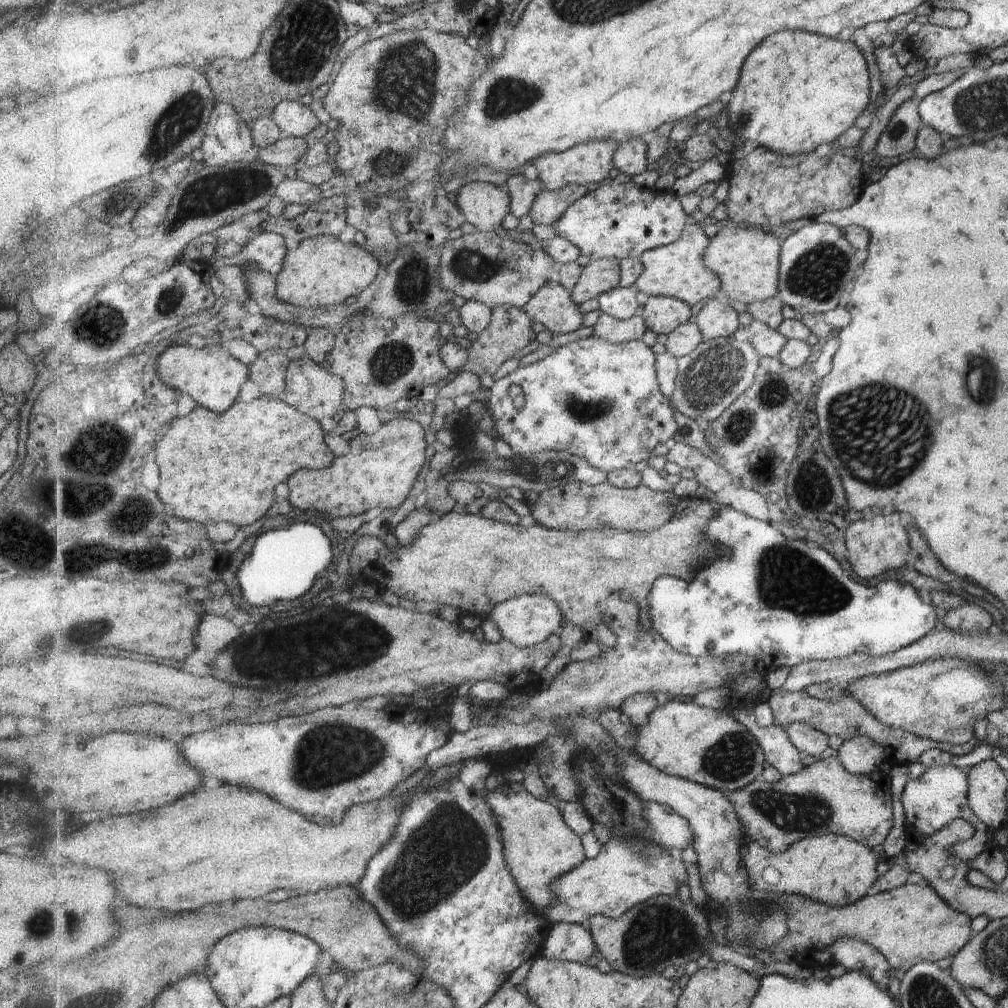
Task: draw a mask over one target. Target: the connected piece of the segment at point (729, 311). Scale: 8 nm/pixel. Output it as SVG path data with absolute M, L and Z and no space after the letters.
M723 297L708 301L694 320L705 341L733 337L735 330L742 328L739 314Z

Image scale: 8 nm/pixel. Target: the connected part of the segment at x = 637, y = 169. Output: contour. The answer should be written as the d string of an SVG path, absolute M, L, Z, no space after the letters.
M641 138L626 141L615 152L615 167L629 177L647 171L649 146Z

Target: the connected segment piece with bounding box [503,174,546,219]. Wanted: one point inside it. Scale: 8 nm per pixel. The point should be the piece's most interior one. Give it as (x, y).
(523, 192)

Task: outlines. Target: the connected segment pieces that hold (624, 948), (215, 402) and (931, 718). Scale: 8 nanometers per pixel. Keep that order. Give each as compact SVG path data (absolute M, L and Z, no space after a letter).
M657 896L639 906L633 906L622 918L613 919L604 915L590 918L590 934L594 936L599 952L609 960L614 971L632 978L646 978L663 974L669 966L681 968L703 954L709 954L712 961L730 963L748 971L755 978L781 974L793 980L807 980L813 969L794 962L760 962L755 955L741 955L731 945L719 945L709 930L709 920L693 900L683 902L680 896Z
M186 342L181 345L170 345L168 350L159 357L159 374L163 382L171 388L186 393L198 403L215 413L223 414L237 402L245 382L250 380L250 366L233 358L225 346L209 346L195 349Z
M937 657L908 667L865 675L849 681L846 690L869 714L888 727L899 727L921 738L950 745L967 743L973 723L1001 710L1001 689L987 680L977 661L957 657Z

